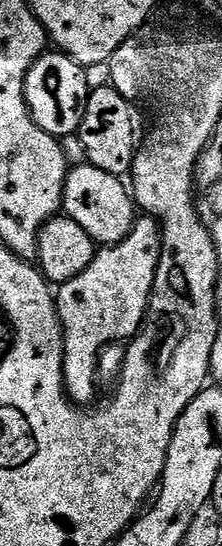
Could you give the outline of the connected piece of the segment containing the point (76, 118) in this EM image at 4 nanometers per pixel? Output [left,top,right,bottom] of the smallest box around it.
[24,51,90,139]

